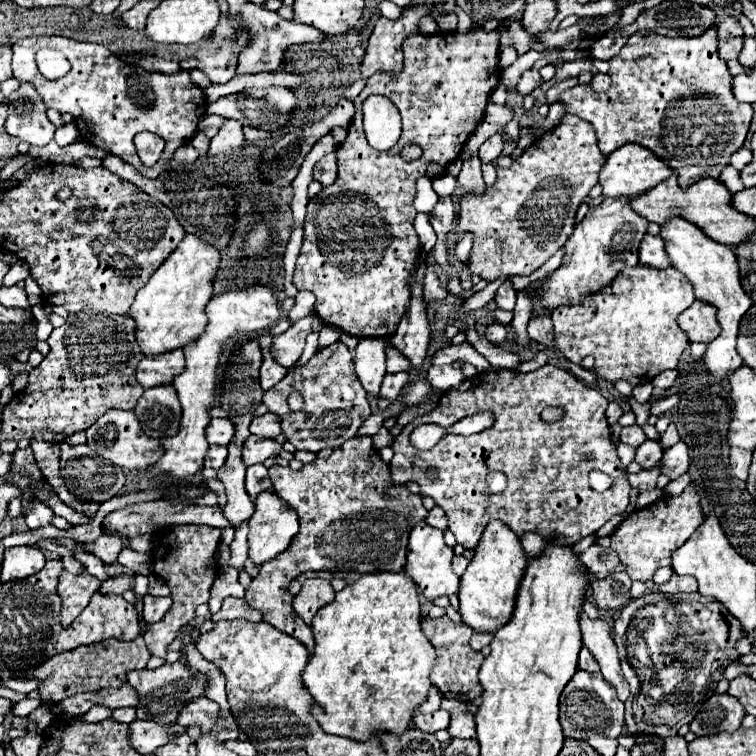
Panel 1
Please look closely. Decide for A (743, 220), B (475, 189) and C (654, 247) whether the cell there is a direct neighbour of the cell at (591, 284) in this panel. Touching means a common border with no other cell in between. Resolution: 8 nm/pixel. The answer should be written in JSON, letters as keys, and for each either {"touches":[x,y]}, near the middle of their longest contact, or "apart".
{"A":{"touches":[635,211]},"B":"apart","C":{"touches":[638,248]}}

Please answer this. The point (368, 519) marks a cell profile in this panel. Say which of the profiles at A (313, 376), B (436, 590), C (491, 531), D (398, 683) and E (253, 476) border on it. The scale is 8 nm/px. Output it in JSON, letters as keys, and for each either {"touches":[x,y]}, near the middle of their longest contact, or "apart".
{"A":{"touches":[344,442]},"B":{"touches":[408,542]},"C":"apart","D":{"touches":[382,571]},"E":{"touches":[270,479]}}

